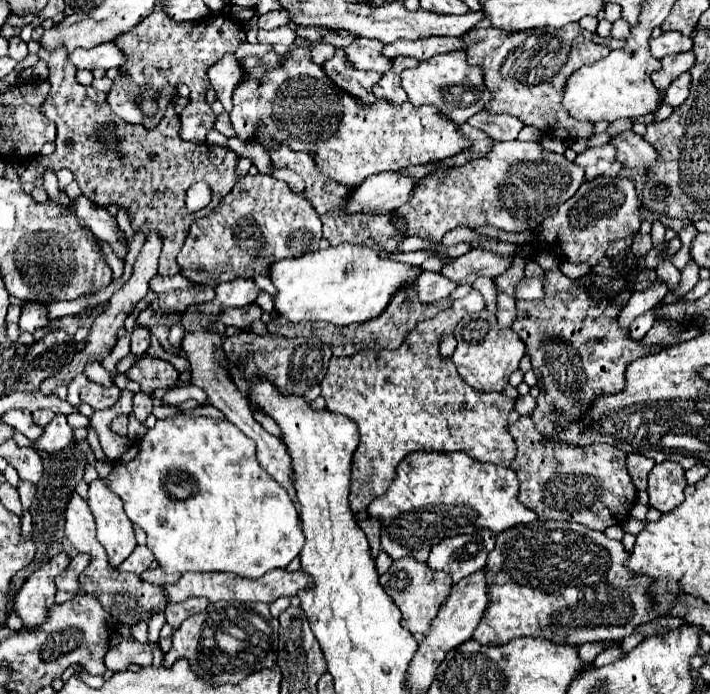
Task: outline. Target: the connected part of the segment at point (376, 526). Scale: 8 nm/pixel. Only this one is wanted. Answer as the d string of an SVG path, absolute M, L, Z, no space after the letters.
M368 517L368 519L364 519L364 521L358 521L358 525L364 529L364 533L366 533L366 537L368 537L372 557L376 557L378 551L380 551L380 521Z

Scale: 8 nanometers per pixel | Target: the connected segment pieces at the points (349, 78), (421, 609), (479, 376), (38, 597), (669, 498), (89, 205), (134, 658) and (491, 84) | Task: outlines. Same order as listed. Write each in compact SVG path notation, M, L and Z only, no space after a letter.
M336 49L336 55L324 63L326 75L346 93L352 93L350 89L358 89L358 93L352 93L360 97L364 103L376 101L372 93L372 85L380 79L380 73L376 71L358 71L346 63L344 51Z
M402 557L392 563L392 567L380 575L380 585L392 597L392 601L402 611L402 621L406 621L410 633L428 633L432 617L438 613L438 607L450 593L452 579L448 573L432 571L426 563L418 563L414 557Z
M466 317L456 325L454 337L458 345L452 355L452 361L460 377L464 377L474 389L484 393L502 391L508 383L508 377L518 369L518 363L526 353L526 347L518 333L514 333L512 329L500 329L496 321Z
M58 553L54 559L50 559L50 563L42 565L26 579L14 603L14 613L22 619L24 627L34 627L46 621L46 613L52 609L56 595L54 577L60 575L68 563L68 555Z
M656 463L648 477L650 507L658 509L660 513L674 511L684 501L686 485L686 471L680 467L680 463Z
M80 195L74 199L74 209L76 209L76 217L80 217L84 221L84 225L102 241L108 241L114 249L114 253L124 259L126 255L126 241L120 241L116 231L116 219L108 215L106 209L102 209L100 205L92 203L88 197Z
M118 635L112 641L112 647L108 649L104 663L106 663L106 669L110 669L112 673L128 669L130 663L148 667L152 663L152 649L150 649L150 645L136 643L136 641L130 641L130 639Z
M580 23L564 25L562 29L528 29L522 33L504 35L498 29L474 27L462 35L466 45L464 53L470 65L478 65L484 71L486 89L490 89L492 99L486 103L486 111L494 115L512 115L524 125L532 125L546 135L570 135L578 133L588 137L592 133L592 123L580 123L570 119L562 107L562 87L566 79L580 67L590 65L610 53L606 45L598 45L582 37Z

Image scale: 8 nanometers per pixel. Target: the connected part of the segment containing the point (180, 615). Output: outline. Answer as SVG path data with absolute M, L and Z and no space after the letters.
M192 599L182 601L182 603L170 603L166 607L166 621L172 629L178 629L184 619L192 615Z

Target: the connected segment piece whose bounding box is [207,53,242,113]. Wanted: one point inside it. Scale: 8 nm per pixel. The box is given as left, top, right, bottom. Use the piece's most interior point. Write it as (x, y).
(226, 74)

